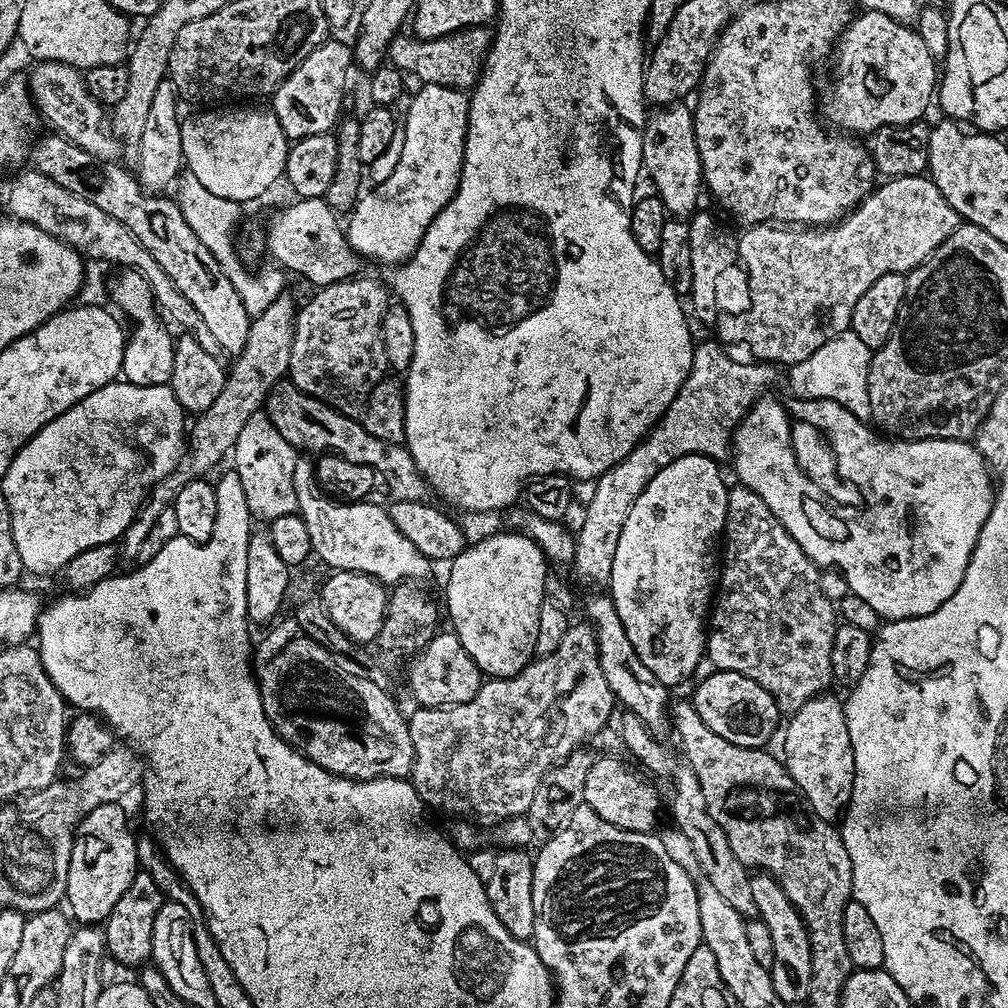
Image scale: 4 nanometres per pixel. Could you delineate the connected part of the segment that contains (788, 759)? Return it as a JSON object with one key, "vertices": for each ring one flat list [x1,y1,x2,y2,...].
{"vertices":[[840,700,836,704,811,704,808,701,793,713,789,720,782,742,782,763,791,776,795,791,804,794,809,811,819,820,835,821,852,796,854,776,855,752,850,746,849,726,845,720,843,701]]}

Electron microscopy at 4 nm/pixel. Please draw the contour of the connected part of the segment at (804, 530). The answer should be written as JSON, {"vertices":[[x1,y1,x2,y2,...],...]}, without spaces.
{"vertices":[[761,398,748,409,743,420,732,434,730,465,743,487,749,488,772,512,773,518,788,532,790,538,798,544,806,556,812,559,817,569,837,568,848,583,847,591,862,598,862,602,872,607,881,618,888,622,909,620,919,616,928,616,934,610,944,607,958,590,962,578,968,569,974,546,984,528,986,518,990,518,994,499,994,480,988,477,988,468,980,457,981,451,975,443,966,440,899,440,881,434,875,427,869,426,857,413,846,410,830,400,809,400,803,406,804,420,792,420,792,416,776,400]]}

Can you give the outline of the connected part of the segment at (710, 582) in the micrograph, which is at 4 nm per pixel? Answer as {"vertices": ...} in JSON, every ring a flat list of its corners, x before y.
{"vertices":[[684,455,672,462,670,466,664,467,647,484,646,490,635,499,634,506,630,508,630,512,626,516,625,525,622,526,621,537,618,538,617,549,614,552,614,570,611,571,611,582,608,588,615,604,615,610,618,612,618,618,622,621,626,636,630,639,630,644,639,660,654,674,656,680,669,688,674,688,676,684,686,678,693,677,697,662,704,658,707,649,708,615,720,576,718,547,725,528,726,506,728,505,730,491,729,487,725,486,718,468,720,468,719,463,713,460,711,456,706,455]]}

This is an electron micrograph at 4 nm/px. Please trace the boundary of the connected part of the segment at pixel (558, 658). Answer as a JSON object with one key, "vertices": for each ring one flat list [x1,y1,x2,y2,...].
{"vertices":[[562,649,554,650,549,656,533,659,516,676,508,679,488,678,483,681,480,689,471,693,472,700,451,704,448,708,421,708,415,709,413,716,407,717,410,730,410,742,414,748,414,760,412,762,412,774,410,783,416,789,416,794,421,805,433,808,436,812,445,812,452,818,476,818,472,816,485,816,488,820,513,820,515,816,524,816,528,811,530,802,534,798,534,790,544,781,545,776,553,771,552,768,559,760,564,760,575,748,587,745,592,737,598,734,609,723,612,716,612,704,614,697,610,686,606,686,606,677,602,674,602,666,598,662,597,649]]}

